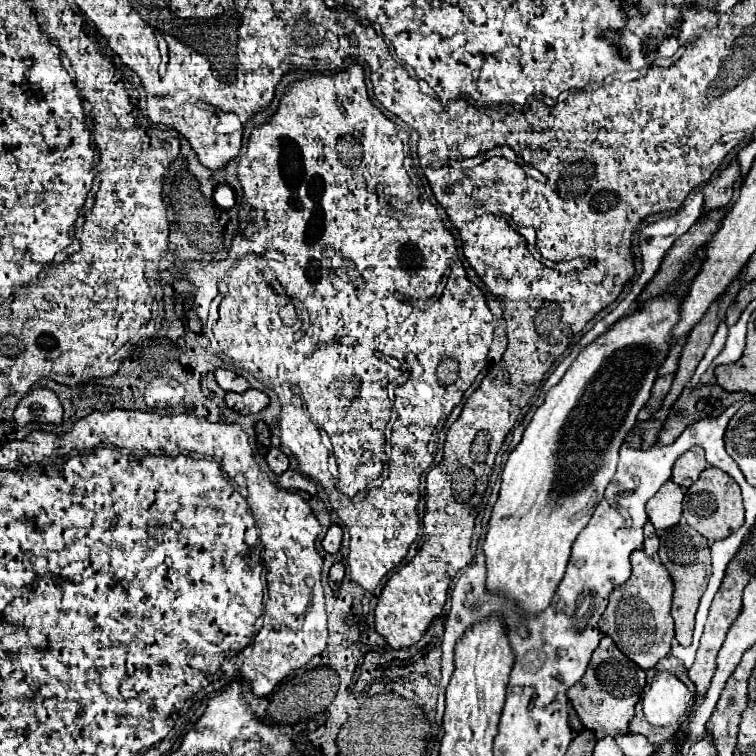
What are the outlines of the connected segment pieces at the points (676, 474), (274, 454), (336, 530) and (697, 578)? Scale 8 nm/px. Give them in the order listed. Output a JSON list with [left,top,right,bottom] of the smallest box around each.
[[673,445,707,487],[265,449,289,475],[323,523,343,553],[659,521,711,645]]

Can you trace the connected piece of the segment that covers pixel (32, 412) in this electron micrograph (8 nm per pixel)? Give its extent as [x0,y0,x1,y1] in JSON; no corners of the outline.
[13,387,63,425]

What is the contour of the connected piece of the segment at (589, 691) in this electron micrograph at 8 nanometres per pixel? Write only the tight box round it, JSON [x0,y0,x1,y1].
[567,635,645,739]

